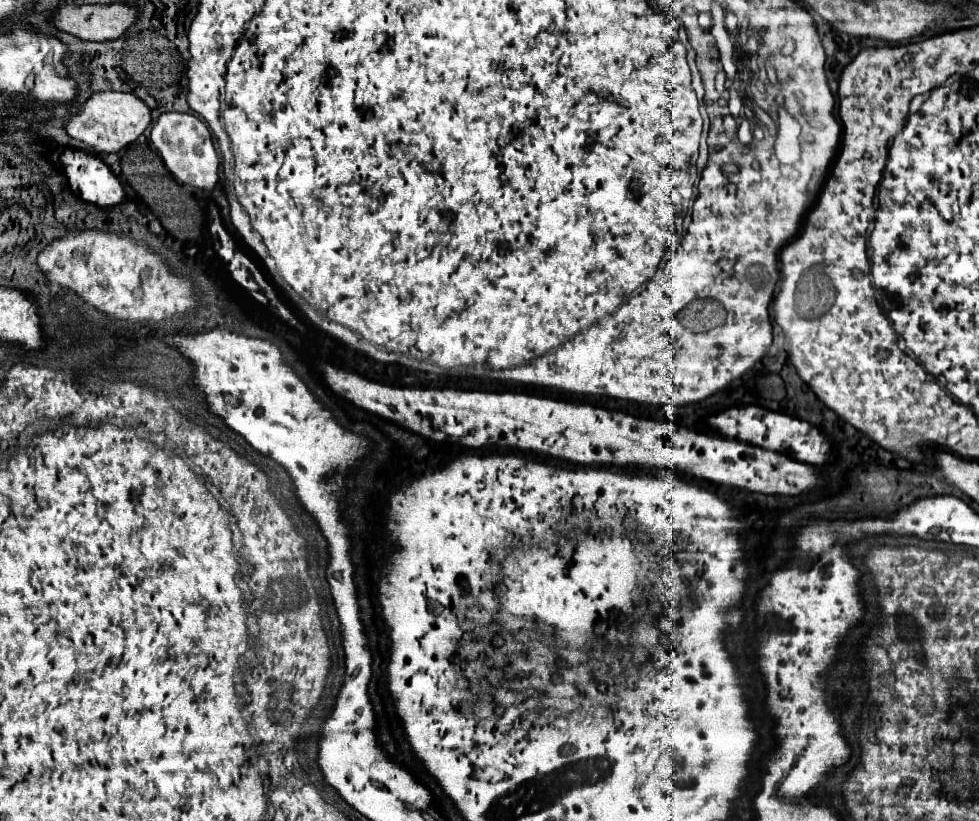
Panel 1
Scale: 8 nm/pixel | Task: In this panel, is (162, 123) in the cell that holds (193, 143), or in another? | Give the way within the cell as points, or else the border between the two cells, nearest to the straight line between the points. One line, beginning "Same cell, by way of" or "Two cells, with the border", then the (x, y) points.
Same cell, by way of (177, 133)

